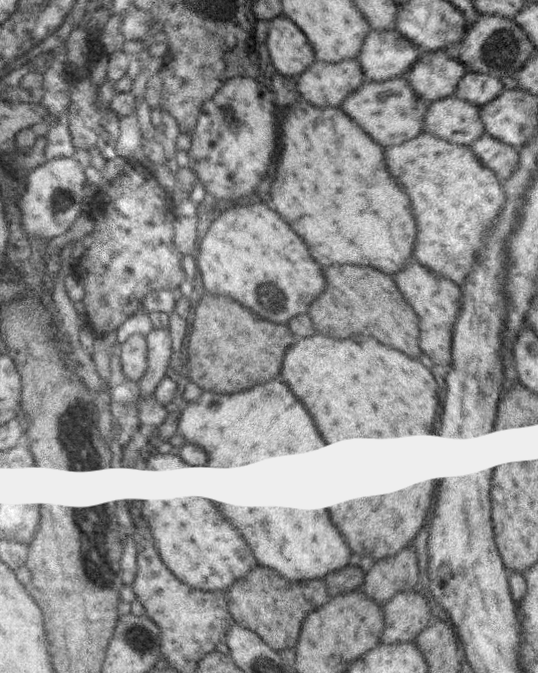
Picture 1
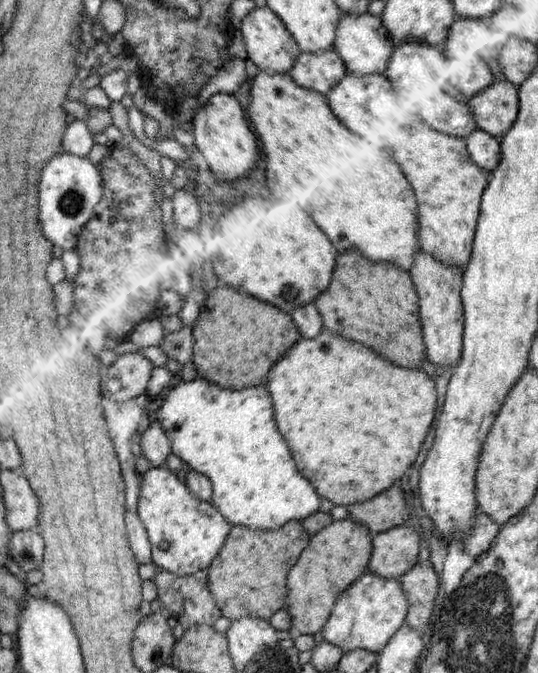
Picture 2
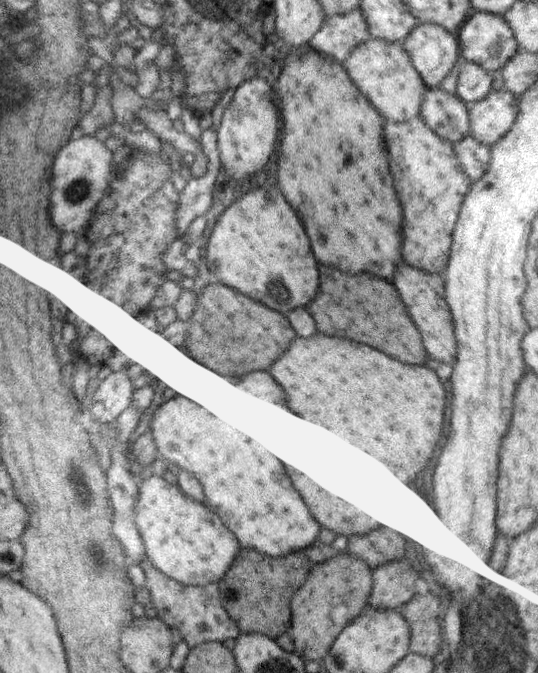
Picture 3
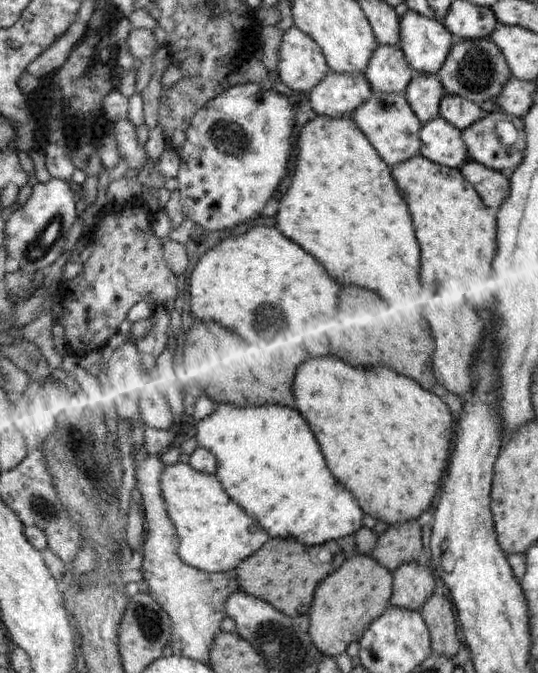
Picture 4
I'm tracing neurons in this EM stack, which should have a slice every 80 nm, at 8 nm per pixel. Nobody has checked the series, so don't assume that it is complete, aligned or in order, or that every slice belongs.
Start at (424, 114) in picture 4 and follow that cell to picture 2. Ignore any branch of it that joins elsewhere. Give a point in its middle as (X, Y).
(417, 72)

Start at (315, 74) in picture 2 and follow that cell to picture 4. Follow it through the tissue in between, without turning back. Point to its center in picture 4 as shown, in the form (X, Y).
(339, 96)

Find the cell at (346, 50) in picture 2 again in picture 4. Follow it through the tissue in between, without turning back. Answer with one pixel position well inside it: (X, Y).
(388, 70)

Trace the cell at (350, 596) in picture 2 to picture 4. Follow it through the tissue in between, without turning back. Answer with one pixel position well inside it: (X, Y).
(396, 642)

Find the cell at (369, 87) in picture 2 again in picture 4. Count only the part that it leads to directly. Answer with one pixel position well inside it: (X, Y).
(394, 128)

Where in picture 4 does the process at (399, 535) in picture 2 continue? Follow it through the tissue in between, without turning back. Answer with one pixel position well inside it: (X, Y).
(414, 585)

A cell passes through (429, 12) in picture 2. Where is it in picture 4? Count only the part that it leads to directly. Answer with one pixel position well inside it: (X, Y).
(426, 45)

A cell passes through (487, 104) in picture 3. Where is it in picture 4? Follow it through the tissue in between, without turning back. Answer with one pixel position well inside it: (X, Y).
(483, 144)

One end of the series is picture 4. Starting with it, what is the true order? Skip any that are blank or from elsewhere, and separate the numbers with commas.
4, 1, 3, 2

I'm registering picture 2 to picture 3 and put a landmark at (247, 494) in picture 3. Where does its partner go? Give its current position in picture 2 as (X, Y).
(250, 479)

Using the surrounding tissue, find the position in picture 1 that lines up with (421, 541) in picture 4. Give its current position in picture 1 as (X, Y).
(418, 575)

